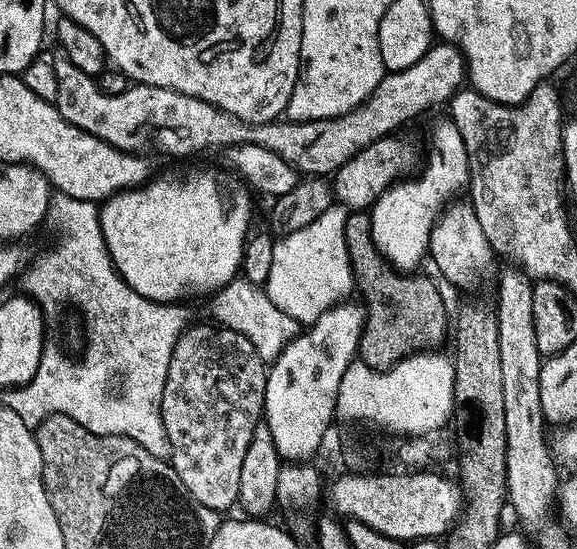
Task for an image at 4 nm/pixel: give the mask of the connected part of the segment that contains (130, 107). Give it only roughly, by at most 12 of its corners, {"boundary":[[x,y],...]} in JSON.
{"boundary":[[458,46],[339,117],[251,125],[174,89],[106,95],[55,56],[68,123],[118,149],[259,145],[333,175],[463,88]]}

